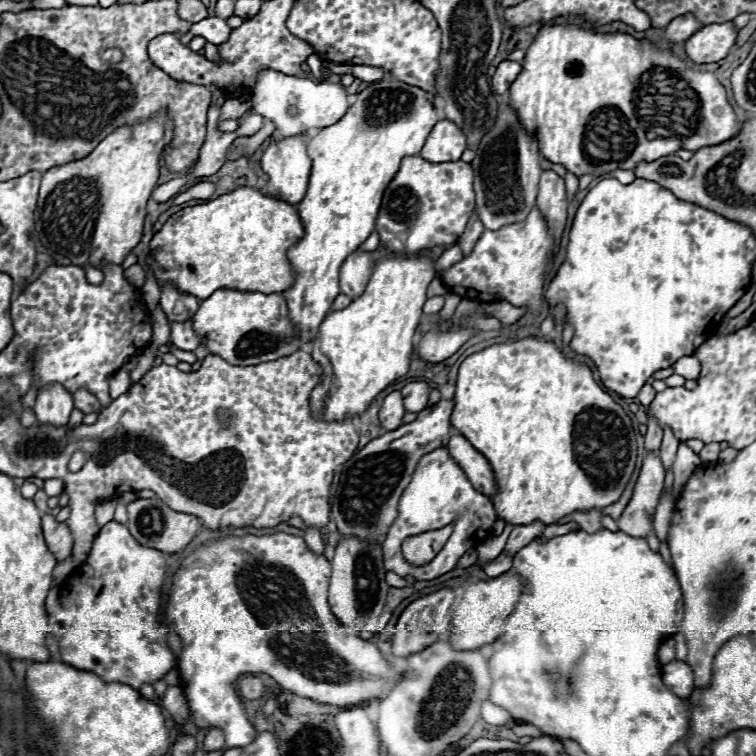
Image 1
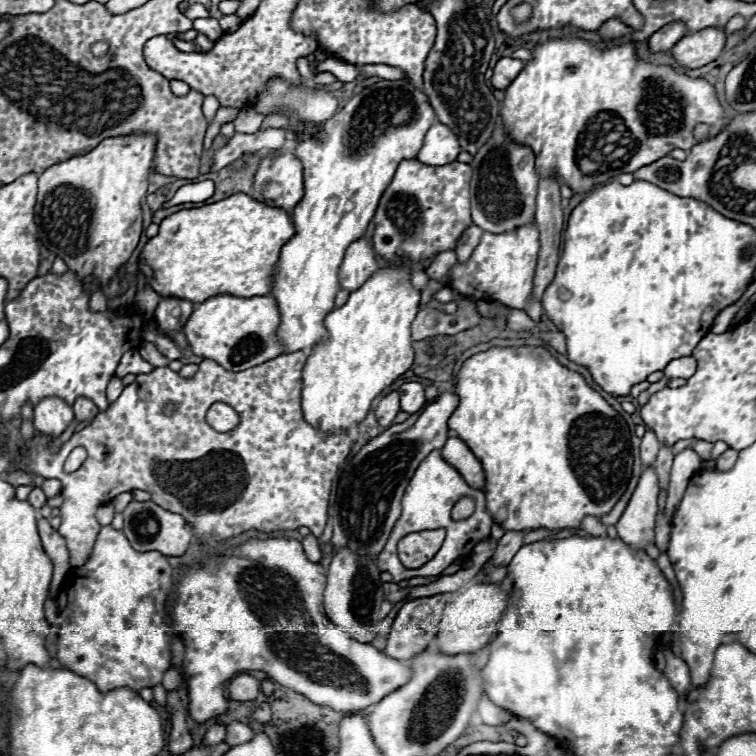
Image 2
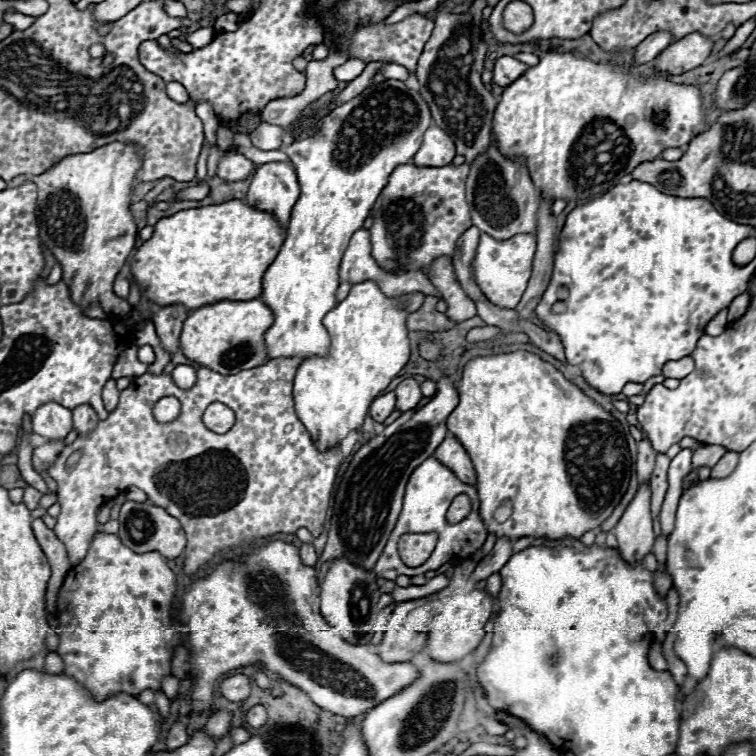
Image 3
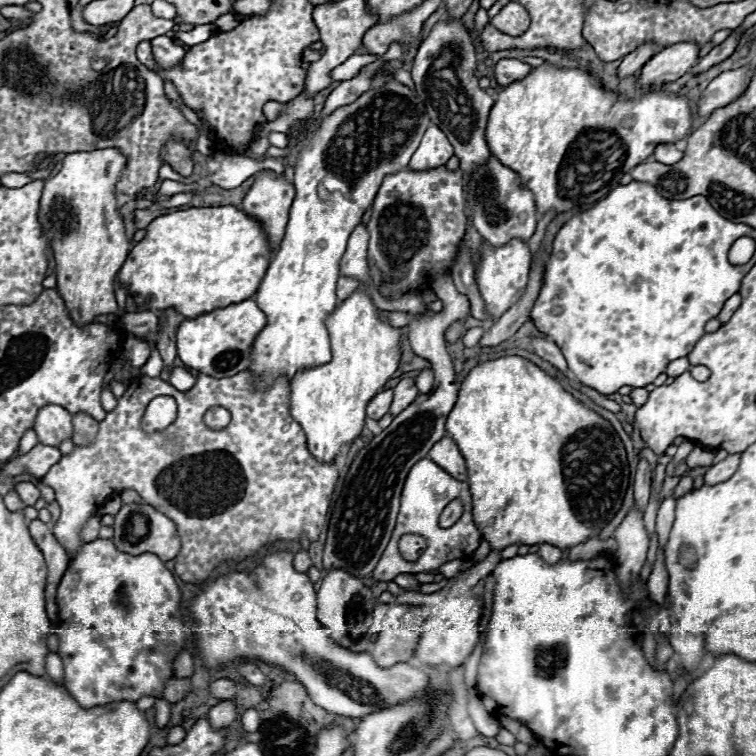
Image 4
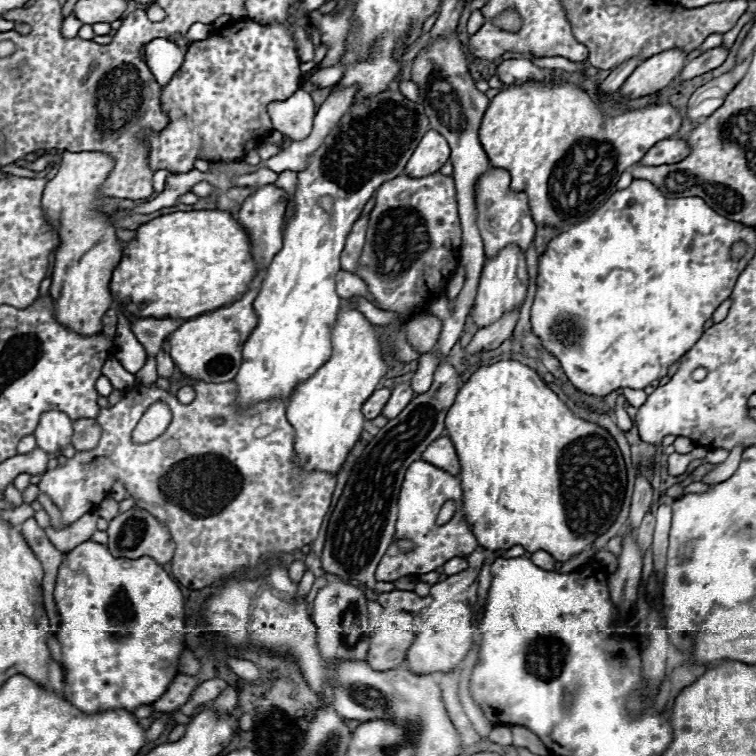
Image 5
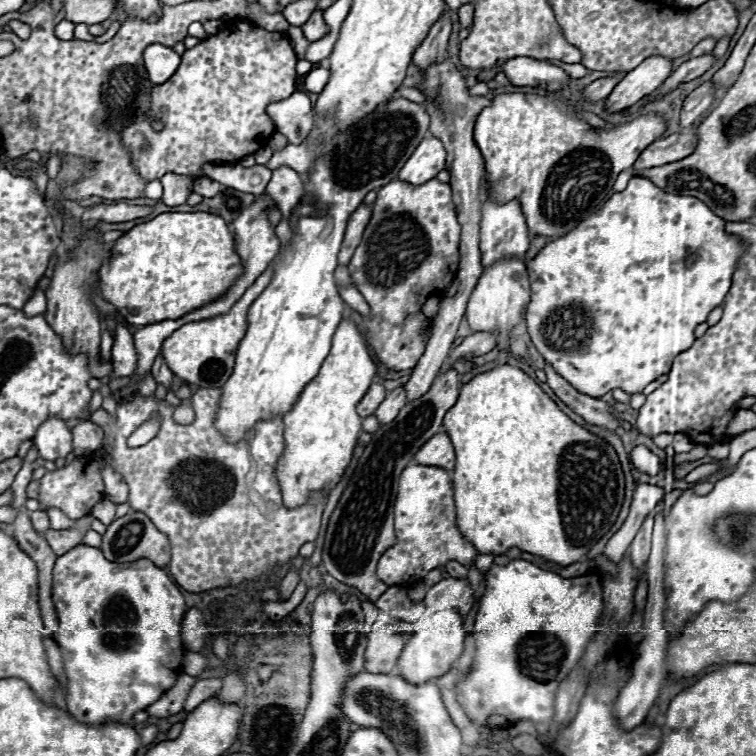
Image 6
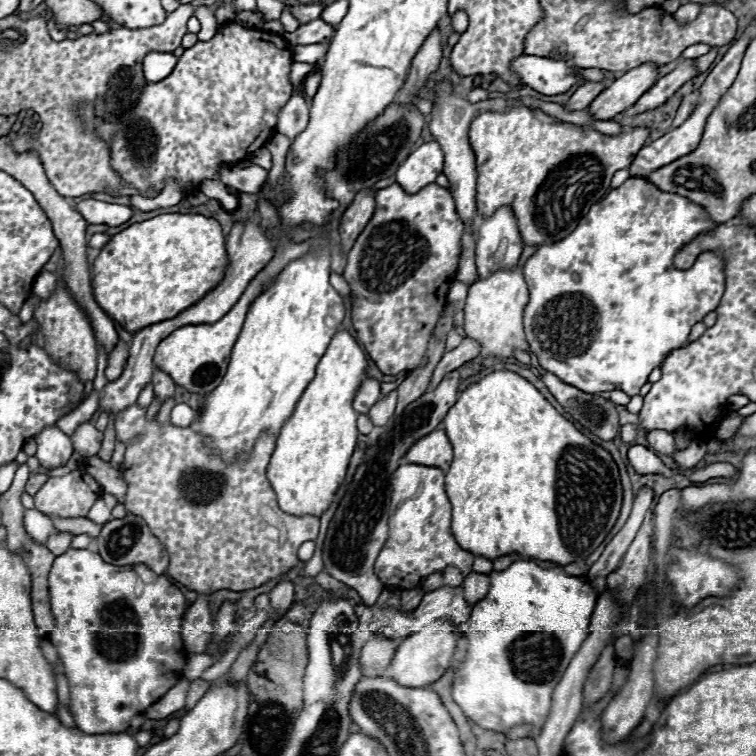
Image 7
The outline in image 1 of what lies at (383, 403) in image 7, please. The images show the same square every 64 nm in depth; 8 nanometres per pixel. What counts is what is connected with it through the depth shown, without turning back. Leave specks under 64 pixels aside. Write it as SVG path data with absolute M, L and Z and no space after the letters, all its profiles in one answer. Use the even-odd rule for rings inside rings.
M410 382L400 392L402 392L402 398L404 398L404 408L408 412L420 412L428 406L430 386L426 382Z

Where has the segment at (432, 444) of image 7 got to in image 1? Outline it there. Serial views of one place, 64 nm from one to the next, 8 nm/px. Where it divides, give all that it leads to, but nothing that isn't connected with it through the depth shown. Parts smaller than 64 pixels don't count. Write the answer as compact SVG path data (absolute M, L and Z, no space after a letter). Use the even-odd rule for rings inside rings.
M460 434L452 436L446 448L448 448L450 456L454 458L454 462L464 470L470 484L478 492L482 492L486 496L492 496L494 490L496 490L496 484L494 484L494 474L492 474L492 468L490 468L488 460L478 450L474 450L470 446L470 442Z

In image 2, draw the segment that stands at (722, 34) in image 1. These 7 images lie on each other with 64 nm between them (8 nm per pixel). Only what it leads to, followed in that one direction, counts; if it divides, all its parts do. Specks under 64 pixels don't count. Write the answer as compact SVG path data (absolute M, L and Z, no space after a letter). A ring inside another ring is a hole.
M706 28L692 34L686 34L680 42L674 44L670 56L678 68L700 68L722 52L726 34L722 28Z

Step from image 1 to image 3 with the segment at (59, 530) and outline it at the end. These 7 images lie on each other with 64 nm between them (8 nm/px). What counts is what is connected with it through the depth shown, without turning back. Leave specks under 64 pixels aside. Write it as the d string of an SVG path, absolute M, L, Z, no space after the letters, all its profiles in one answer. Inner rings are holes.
M36 518L32 522L32 530L34 530L36 540L42 546L44 554L48 558L50 570L52 570L50 580L48 580L48 590L46 590L46 610L50 614L54 614L56 612L56 594L58 594L58 590L62 586L62 580L64 580L64 576L66 576L66 572L70 570L72 564L66 556L64 544L54 536L54 532L40 518Z

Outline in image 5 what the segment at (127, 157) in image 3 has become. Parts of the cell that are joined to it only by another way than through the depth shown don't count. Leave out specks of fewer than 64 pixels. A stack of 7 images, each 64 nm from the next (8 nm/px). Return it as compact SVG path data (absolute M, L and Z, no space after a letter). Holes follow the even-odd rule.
M64 152L60 168L56 176L46 184L42 206L46 212L46 220L52 224L54 232L60 236L60 246L56 248L56 262L52 270L52 284L50 284L50 298L56 304L54 306L54 318L60 326L74 330L80 336L94 336L100 334L102 322L100 318L106 314L106 310L112 304L112 296L108 290L110 274L114 266L120 262L122 256L122 242L114 234L114 226L110 224L110 218L106 216L106 210L100 202L96 202L98 188L112 170L114 160L108 154L102 152Z

